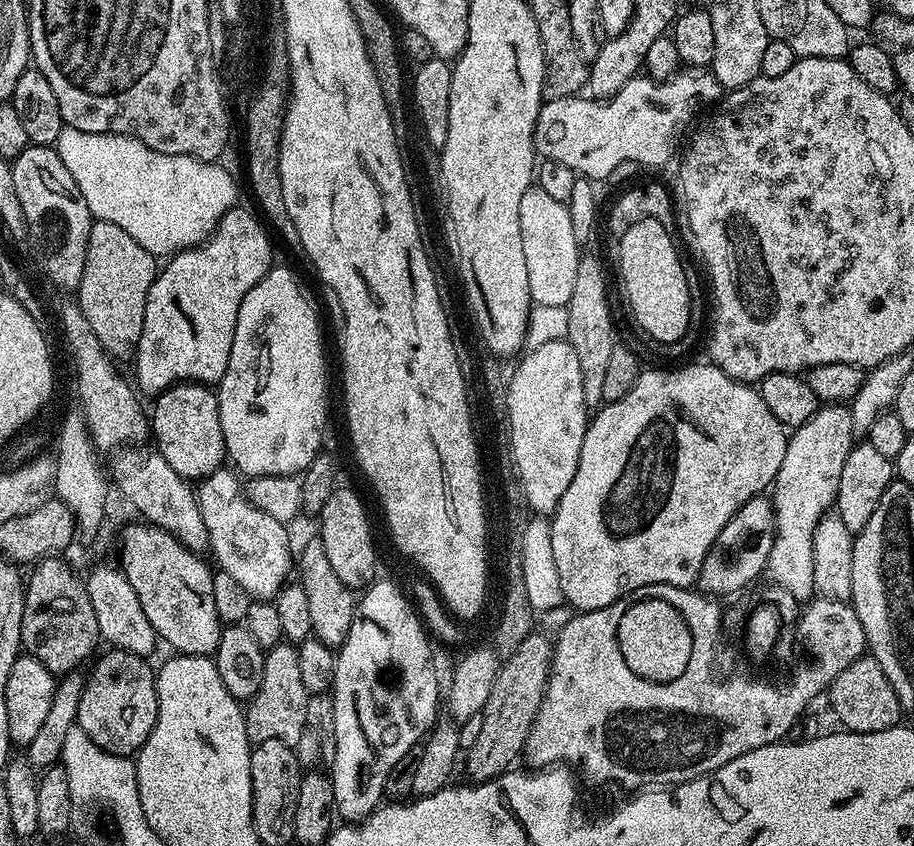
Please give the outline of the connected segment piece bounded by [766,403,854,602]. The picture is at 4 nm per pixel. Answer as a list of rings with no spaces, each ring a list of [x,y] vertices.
[[[825,403],[801,428],[795,429],[788,437],[786,458],[782,458],[782,466],[778,466],[776,482],[770,489],[772,509],[776,515],[776,537],[770,550],[770,558],[766,569],[772,575],[771,583],[781,588],[788,588],[790,594],[798,602],[804,602],[814,592],[814,534],[818,522],[827,516],[835,505],[838,494],[838,478],[842,478],[842,465],[846,462],[846,454],[852,449],[854,433],[852,431],[852,413],[843,403]]]

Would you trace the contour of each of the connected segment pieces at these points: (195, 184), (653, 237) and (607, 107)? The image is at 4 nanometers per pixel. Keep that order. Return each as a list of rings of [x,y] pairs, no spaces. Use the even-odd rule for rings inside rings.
[[[67,126],[58,134],[54,147],[62,162],[66,162],[66,170],[74,174],[74,182],[78,182],[78,191],[82,198],[86,198],[86,206],[93,217],[114,222],[114,226],[122,226],[122,230],[126,230],[126,234],[130,234],[138,246],[157,258],[203,244],[212,235],[221,218],[238,204],[236,180],[220,162],[199,160],[193,156],[162,154],[150,150],[133,136],[116,136],[112,132],[90,134]]]
[[[654,218],[634,222],[626,234],[618,237],[620,244],[620,280],[632,307],[632,316],[638,328],[646,330],[659,343],[674,343],[682,339],[692,323],[690,290],[684,273],[685,261],[672,241],[673,233]]]
[[[681,70],[667,80],[637,74],[608,100],[594,100],[580,94],[545,99],[534,130],[536,151],[543,159],[562,162],[593,182],[606,179],[623,164],[660,168],[671,162],[676,147],[678,152],[680,135],[689,131],[692,115],[699,108],[715,105],[721,96],[721,86],[711,71]]]

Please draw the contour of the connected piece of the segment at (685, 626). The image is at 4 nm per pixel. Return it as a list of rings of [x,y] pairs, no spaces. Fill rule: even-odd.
[[[633,599],[631,603],[624,609],[622,622],[618,622],[618,646],[626,666],[630,666],[634,674],[659,684],[682,678],[682,670],[690,666],[692,625],[684,621],[671,599]]]

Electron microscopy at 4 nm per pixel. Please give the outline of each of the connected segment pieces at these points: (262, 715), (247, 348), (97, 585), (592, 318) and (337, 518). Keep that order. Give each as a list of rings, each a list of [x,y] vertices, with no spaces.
[[[281,642],[265,651],[262,686],[247,705],[244,717],[246,734],[253,745],[270,739],[281,739],[294,746],[298,738],[302,738],[302,726],[306,726],[306,702],[310,693],[306,686],[302,686],[296,649],[295,643]]]
[[[269,268],[250,294],[242,298],[242,306],[238,306],[230,362],[218,385],[218,414],[227,459],[245,477],[296,476],[304,473],[310,462],[321,455],[323,428],[328,420],[328,364],[324,361],[316,308],[308,301],[299,278],[288,268]]]
[[[116,566],[96,568],[86,576],[84,589],[90,598],[90,606],[94,606],[94,618],[98,618],[101,641],[122,652],[151,657],[151,652],[158,645],[158,637],[154,626],[150,626],[150,618],[146,618],[146,610],[142,610],[142,602],[138,602],[138,594],[134,594],[134,586],[130,586],[123,571]]]
[[[581,255],[567,310],[570,318],[567,341],[574,346],[574,354],[578,354],[578,367],[582,370],[582,398],[589,410],[596,410],[602,404],[602,386],[610,353],[618,342],[616,324],[612,321],[612,304],[608,301],[608,276],[598,257]]]
[[[344,486],[337,487],[330,494],[330,502],[318,513],[320,532],[318,539],[326,546],[326,555],[330,557],[333,569],[338,578],[346,582],[353,590],[363,590],[377,579],[376,573],[376,544],[372,541],[372,528],[368,525],[368,512],[356,492]]]

